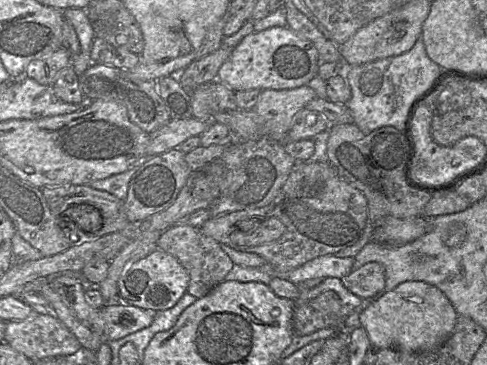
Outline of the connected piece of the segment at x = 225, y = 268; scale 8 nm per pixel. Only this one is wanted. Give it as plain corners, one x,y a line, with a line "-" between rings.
178,223
163,231
157,241
157,248
174,256
184,267
189,275
187,292
196,299
204,297
224,281
234,265
218,242
204,235
200,228
188,224

